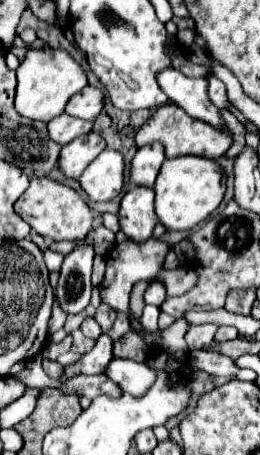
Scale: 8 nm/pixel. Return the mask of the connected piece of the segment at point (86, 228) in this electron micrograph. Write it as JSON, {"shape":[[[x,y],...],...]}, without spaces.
{"shape":[[[32,177],[28,189],[20,195],[20,199],[16,201],[16,213],[42,237],[50,237],[52,241],[74,241],[80,239],[84,235],[88,235],[94,225],[96,219],[100,217],[98,213],[94,213],[88,203],[78,195],[78,191],[74,191],[72,187],[54,181],[50,177]]]}

